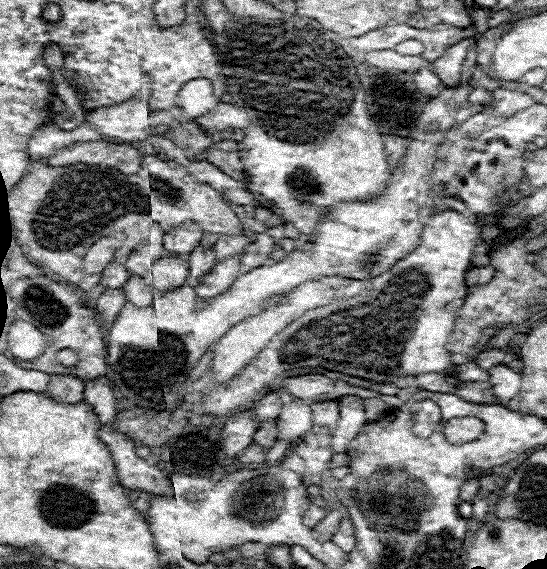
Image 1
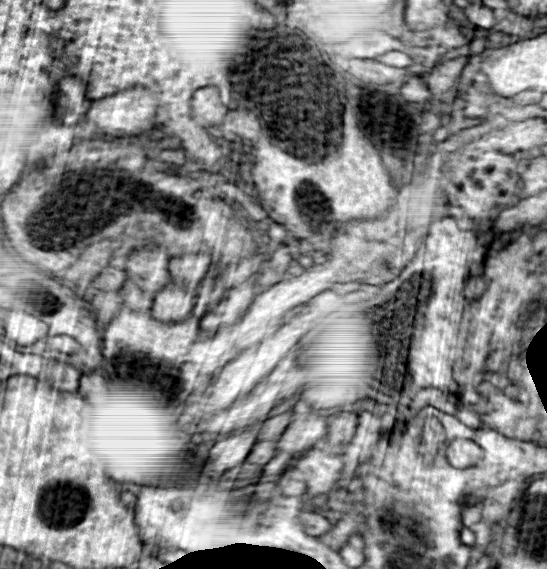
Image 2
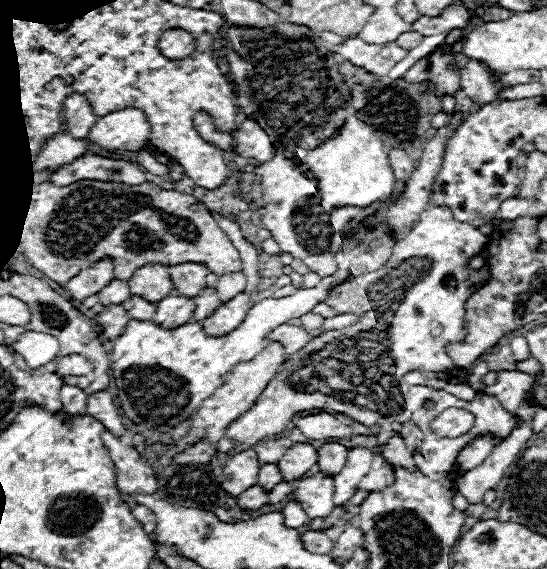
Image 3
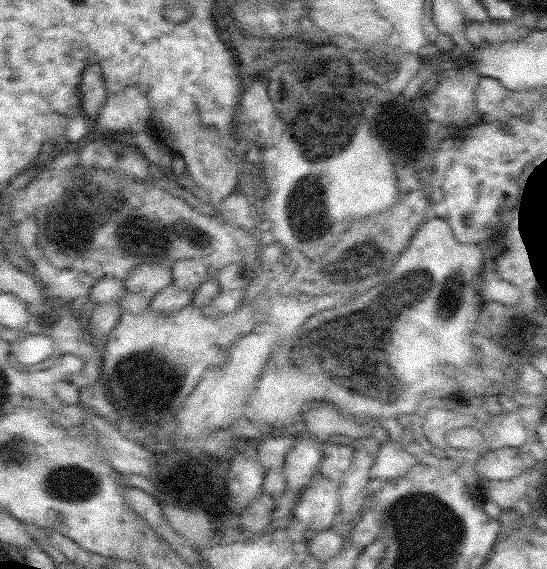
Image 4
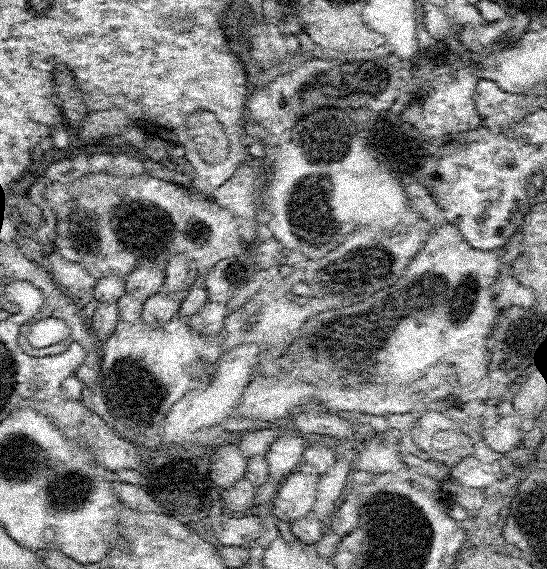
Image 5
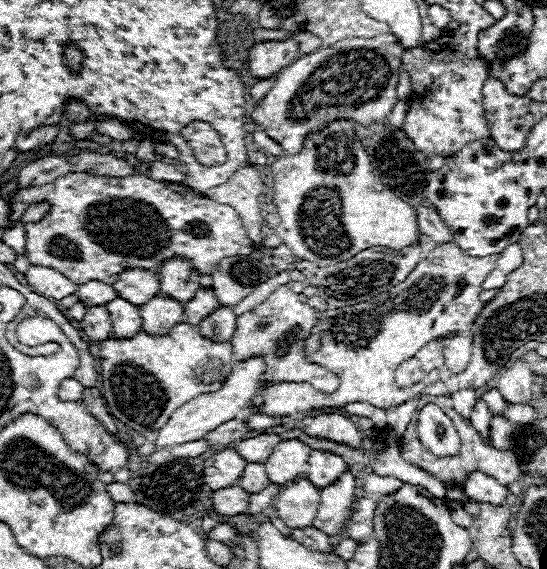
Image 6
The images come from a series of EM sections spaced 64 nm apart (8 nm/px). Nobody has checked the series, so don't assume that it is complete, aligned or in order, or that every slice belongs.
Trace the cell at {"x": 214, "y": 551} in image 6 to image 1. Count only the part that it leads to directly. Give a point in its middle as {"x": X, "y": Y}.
{"x": 253, "y": 550}

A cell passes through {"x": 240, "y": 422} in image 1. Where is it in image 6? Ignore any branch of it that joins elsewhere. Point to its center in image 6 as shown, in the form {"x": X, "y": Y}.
{"x": 222, "y": 471}

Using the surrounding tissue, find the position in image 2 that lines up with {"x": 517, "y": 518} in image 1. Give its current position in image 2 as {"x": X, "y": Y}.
{"x": 519, "y": 549}

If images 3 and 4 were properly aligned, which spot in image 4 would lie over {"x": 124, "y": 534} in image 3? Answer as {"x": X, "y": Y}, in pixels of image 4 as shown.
{"x": 125, "y": 515}

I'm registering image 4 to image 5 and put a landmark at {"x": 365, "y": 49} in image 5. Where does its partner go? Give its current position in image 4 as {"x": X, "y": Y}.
{"x": 375, "y": 38}

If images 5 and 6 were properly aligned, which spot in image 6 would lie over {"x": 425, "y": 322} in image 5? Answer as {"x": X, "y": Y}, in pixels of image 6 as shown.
{"x": 418, "y": 313}

